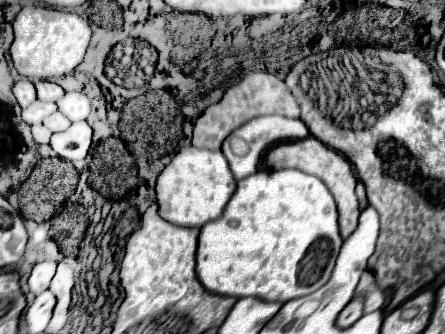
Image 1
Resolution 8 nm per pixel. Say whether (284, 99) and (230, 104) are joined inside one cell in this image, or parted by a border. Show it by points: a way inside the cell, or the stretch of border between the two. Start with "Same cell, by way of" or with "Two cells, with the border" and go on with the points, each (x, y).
Same cell, by way of (257, 98)

